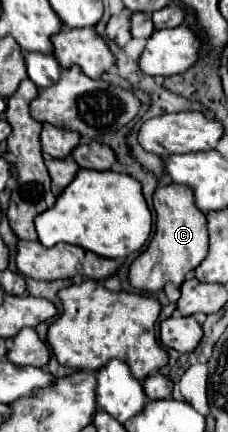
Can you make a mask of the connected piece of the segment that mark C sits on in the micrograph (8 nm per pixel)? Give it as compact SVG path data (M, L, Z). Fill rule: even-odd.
M165 185L155 189L155 235L147 249L129 267L129 285L139 291L163 291L167 283L179 287L185 275L207 257L205 215L193 205L193 193L183 185Z

